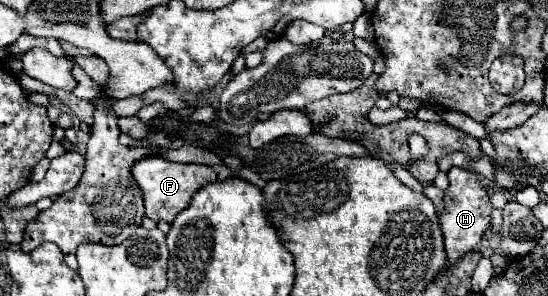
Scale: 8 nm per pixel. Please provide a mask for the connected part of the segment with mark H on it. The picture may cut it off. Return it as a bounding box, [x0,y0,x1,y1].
[437,166,493,276]

